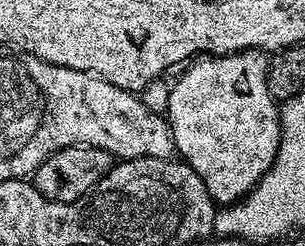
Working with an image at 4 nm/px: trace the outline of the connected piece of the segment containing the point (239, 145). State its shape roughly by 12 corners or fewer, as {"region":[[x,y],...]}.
{"region":[[262,50],[200,57],[167,94],[175,154],[220,207],[277,156]]}

